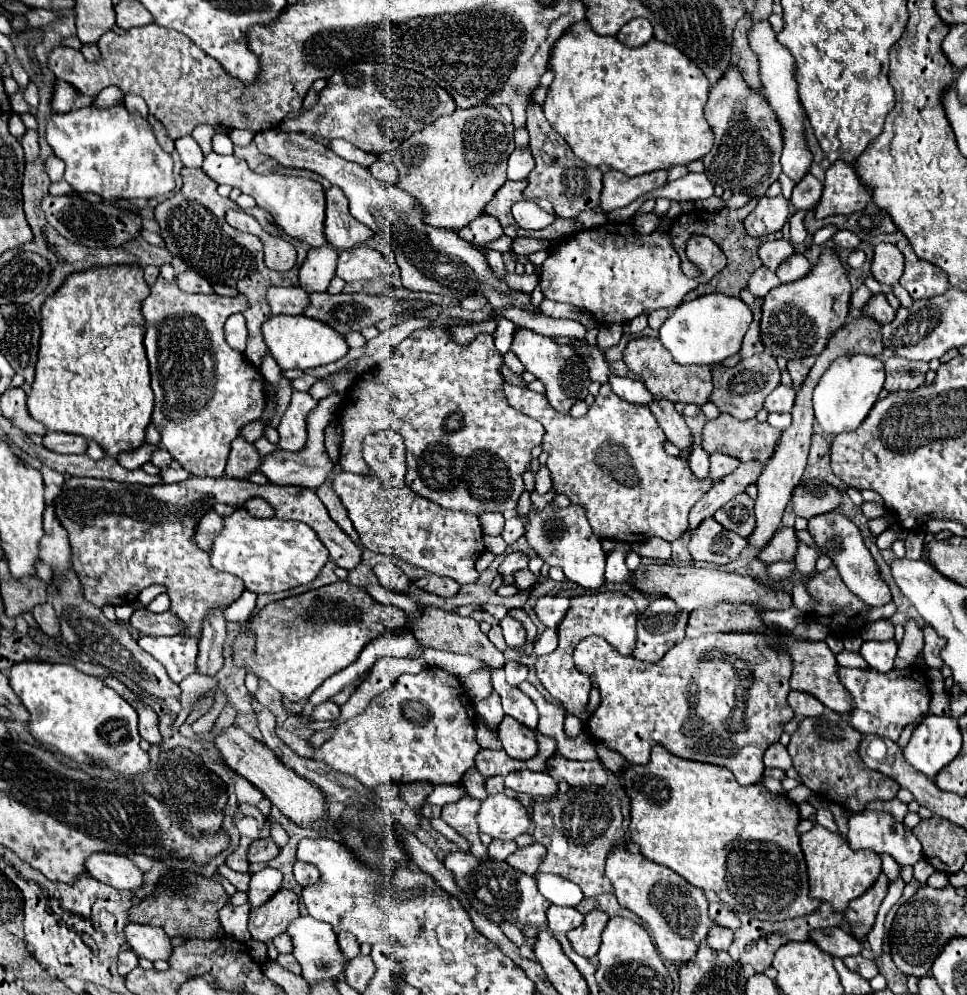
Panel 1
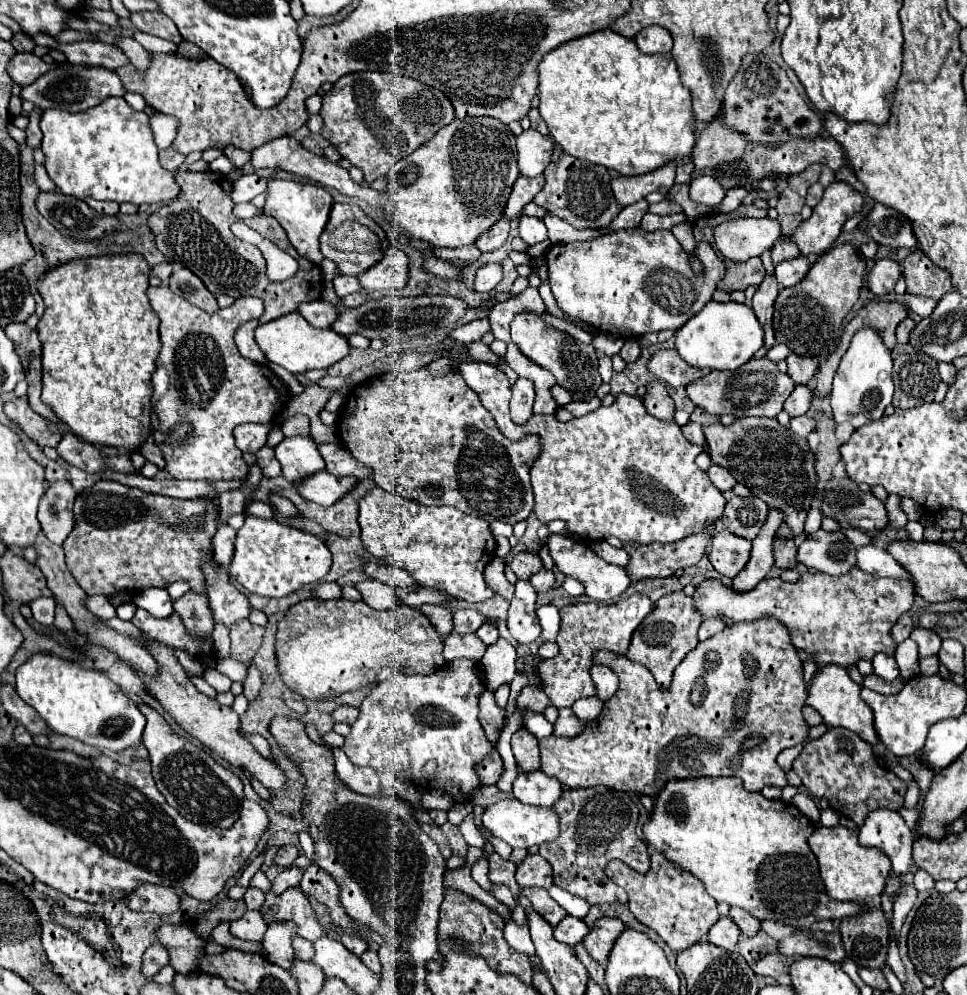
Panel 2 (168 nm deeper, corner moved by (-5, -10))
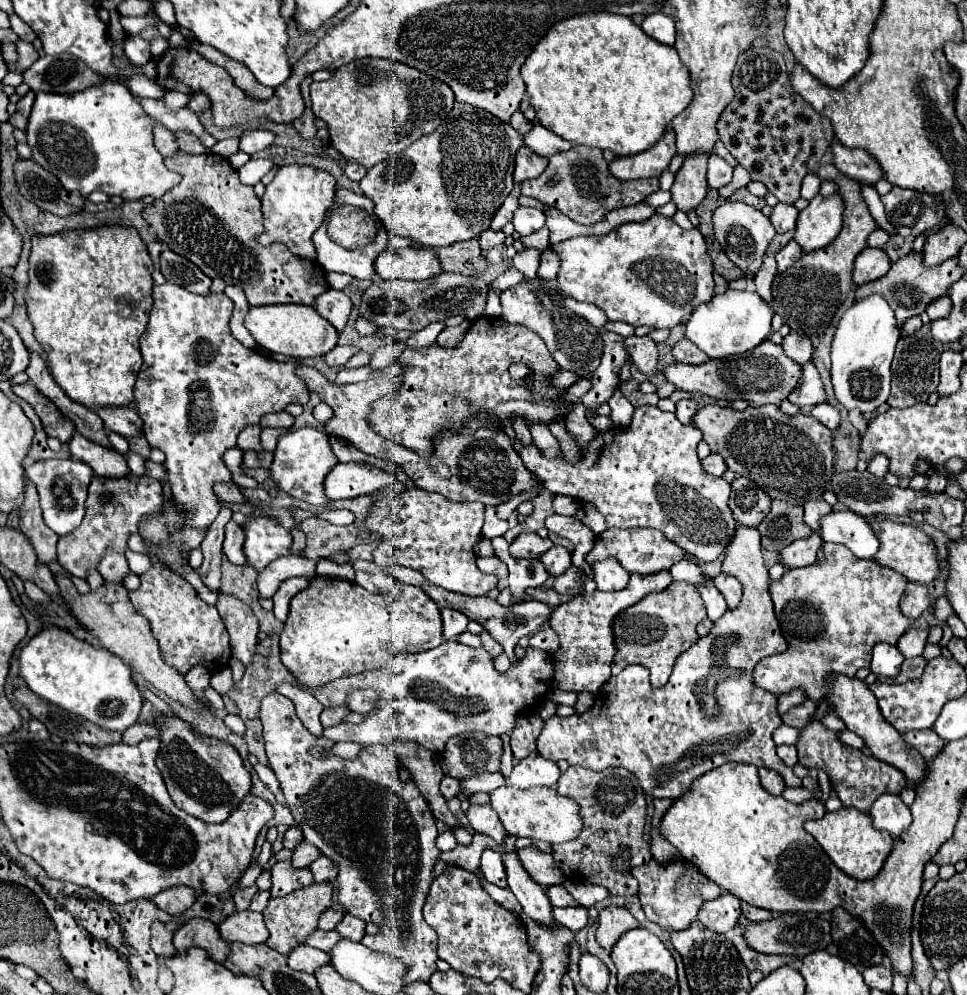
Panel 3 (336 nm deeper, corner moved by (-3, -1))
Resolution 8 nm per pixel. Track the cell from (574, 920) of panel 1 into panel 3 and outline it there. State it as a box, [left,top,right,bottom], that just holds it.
[553,906,587,932]

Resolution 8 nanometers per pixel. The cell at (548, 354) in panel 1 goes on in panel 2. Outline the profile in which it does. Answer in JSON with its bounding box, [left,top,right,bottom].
[511,313,601,401]

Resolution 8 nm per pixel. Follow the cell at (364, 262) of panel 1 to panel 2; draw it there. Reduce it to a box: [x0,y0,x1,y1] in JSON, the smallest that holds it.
[357,247,409,291]

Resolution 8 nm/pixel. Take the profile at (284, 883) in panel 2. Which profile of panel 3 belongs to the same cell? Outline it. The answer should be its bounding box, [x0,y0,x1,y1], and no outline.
[293,840,321,868]

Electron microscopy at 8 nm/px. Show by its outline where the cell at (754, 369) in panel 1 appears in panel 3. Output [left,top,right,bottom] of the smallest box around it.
[663,340,801,408]

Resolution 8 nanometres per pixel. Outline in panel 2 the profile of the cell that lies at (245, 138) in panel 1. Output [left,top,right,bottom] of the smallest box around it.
[223,145,251,167]

